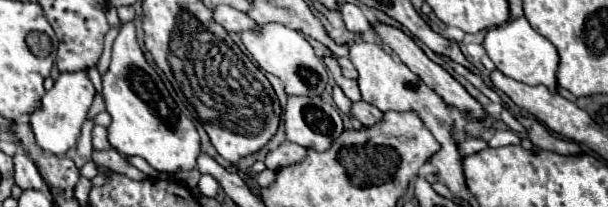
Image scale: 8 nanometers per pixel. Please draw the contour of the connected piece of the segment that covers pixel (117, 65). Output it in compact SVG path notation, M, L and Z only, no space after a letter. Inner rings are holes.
M131 21L123 23L119 29L119 35L113 43L113 59L109 65L109 71L103 75L103 97L107 111L111 115L109 125L109 143L121 153L121 155L139 155L143 157L155 171L163 173L179 173L179 171L191 171L197 167L197 157L201 155L201 139L195 129L195 125L179 111L175 101L171 99L167 87L163 85L161 77L155 73L155 69L145 61L141 47L135 39L135 25Z

